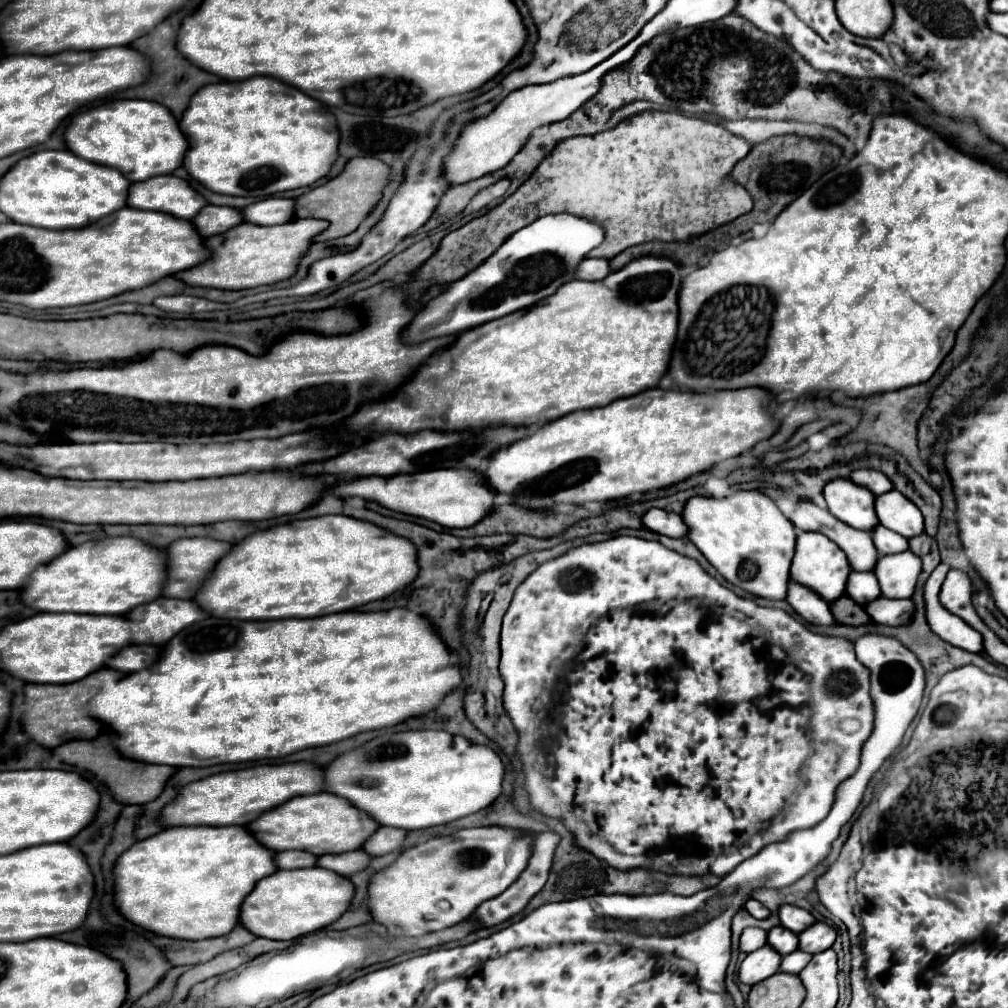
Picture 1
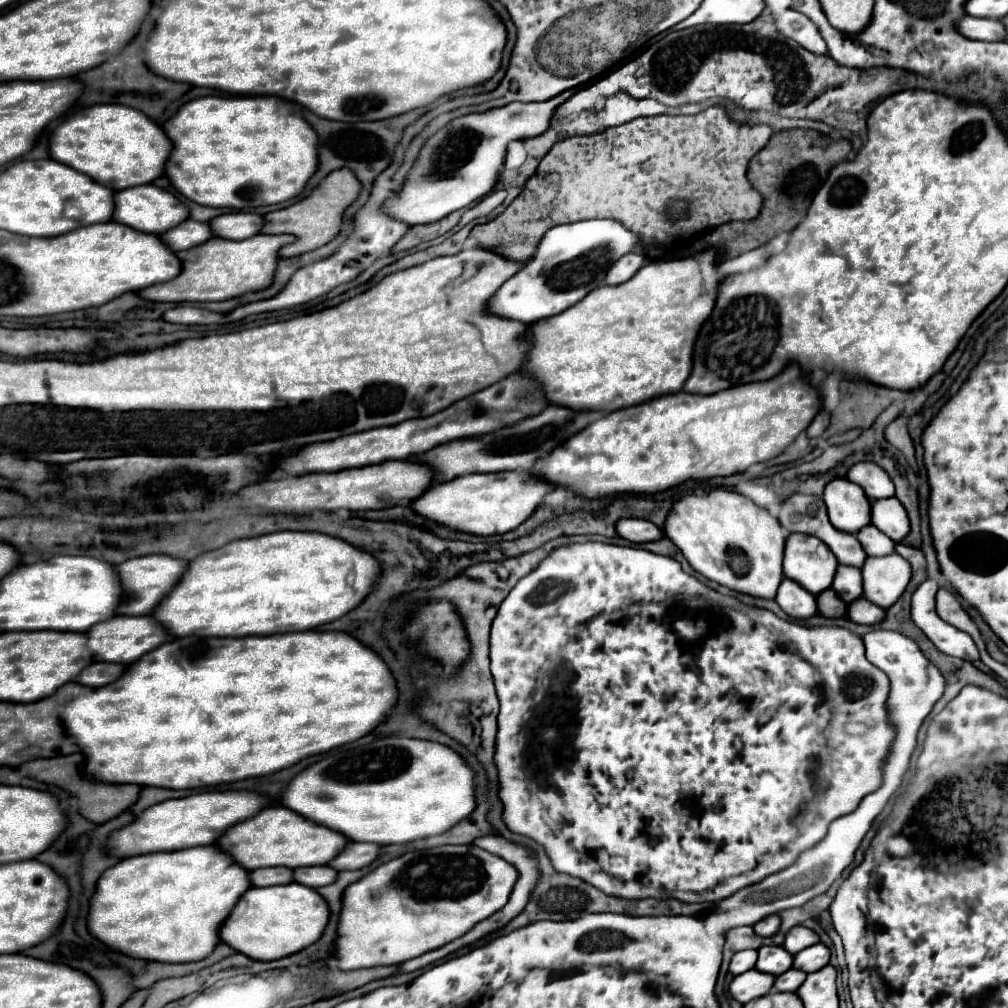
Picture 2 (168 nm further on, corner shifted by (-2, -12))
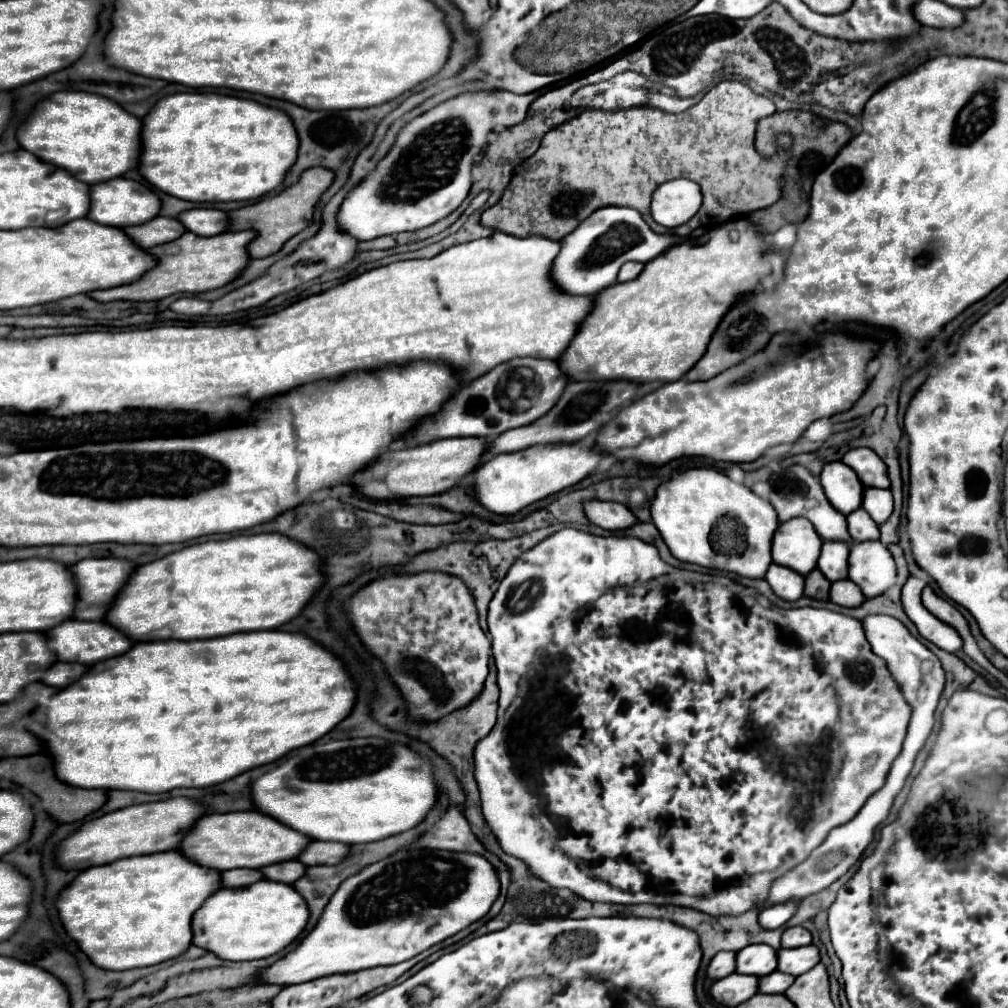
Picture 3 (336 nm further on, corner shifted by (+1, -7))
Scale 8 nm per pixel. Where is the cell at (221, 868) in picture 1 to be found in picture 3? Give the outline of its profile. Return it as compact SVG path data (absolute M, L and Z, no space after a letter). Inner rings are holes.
M177 850L121 858L105 866L93 866L77 874L77 878L65 886L57 900L55 908L65 932L77 942L79 950L103 970L131 970L141 966L155 966L165 960L177 958L183 954L189 942L189 914L209 898L213 890L219 890L217 874L211 870L201 870L201 866L189 866L185 858L179 858Z

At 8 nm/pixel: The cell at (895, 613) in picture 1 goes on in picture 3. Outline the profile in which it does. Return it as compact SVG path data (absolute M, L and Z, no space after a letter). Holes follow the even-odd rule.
M837 580L837 582L831 584L829 600L839 604L839 606L845 606L845 608L855 608L865 600L865 596L861 594L861 590L859 590L859 586L855 582Z

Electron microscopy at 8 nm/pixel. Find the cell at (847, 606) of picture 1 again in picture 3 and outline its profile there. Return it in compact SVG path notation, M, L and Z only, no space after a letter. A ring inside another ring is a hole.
M817 568L805 576L805 596L815 600L829 600L829 586L831 582Z

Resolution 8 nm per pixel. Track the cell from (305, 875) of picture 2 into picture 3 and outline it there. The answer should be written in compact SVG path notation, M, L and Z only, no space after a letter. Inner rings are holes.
M285 860L279 864L271 864L259 870L263 874L265 880L275 880L275 882L283 882L283 884L291 884L297 878L301 878L301 874L305 874L305 866L297 860Z

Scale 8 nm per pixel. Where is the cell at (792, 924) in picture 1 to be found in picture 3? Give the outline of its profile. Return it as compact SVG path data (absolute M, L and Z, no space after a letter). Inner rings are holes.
M801 926L787 928L783 932L783 938L781 938L783 948L801 948L801 946L809 946L809 944L811 944L811 934Z

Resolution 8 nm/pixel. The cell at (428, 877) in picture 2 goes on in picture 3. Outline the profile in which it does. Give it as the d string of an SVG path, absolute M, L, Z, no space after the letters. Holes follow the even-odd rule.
M399 850L375 864L365 866L359 874L341 882L341 890L333 894L317 926L299 942L295 950L277 960L273 966L259 970L255 984L293 986L333 974L399 964L483 918L497 900L497 894L497 874L483 856L445 850Z

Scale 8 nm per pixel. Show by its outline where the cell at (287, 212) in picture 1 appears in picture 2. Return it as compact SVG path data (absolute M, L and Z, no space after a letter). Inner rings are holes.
M226 213L212 219L212 229L216 231L216 237L224 239L250 239L252 235L258 235L264 227L264 217L256 213Z

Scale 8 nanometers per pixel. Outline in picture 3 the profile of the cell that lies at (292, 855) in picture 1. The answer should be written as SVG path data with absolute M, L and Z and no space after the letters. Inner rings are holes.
M239 868L239 870L225 870L221 872L221 886L223 888L241 888L241 886L249 886L257 880L261 880L261 872L259 870L251 870L251 868Z

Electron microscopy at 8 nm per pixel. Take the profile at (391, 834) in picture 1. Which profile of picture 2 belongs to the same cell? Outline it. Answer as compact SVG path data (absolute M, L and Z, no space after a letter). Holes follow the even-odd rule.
M350 843L334 861L330 861L330 867L344 871L344 869L364 869L372 861L378 859L382 845L378 843Z

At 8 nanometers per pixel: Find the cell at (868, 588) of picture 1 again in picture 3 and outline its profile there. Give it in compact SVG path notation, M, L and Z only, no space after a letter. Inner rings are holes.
M825 540L821 546L821 554L817 560L817 568L835 582L837 578L847 578L847 558L849 544L841 540Z

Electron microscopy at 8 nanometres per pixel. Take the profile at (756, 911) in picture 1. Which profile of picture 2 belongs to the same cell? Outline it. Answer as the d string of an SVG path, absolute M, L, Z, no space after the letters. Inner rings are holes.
M768 915L764 919L760 919L758 923L754 923L754 931L762 937L772 937L780 927L780 917L778 915Z

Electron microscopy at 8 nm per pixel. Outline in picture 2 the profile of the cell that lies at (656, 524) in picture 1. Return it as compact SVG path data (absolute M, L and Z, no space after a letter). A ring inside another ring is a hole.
M622 519L616 523L616 531L620 537L632 543L648 543L664 537L664 531L660 527L644 519Z

